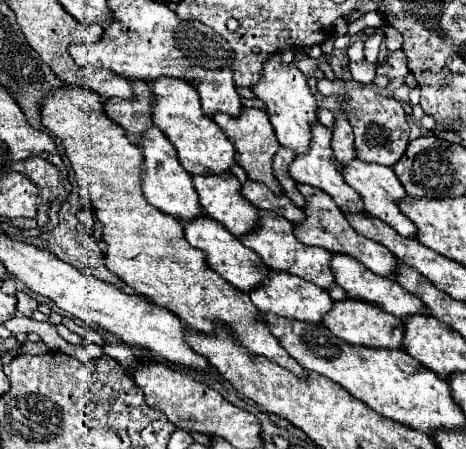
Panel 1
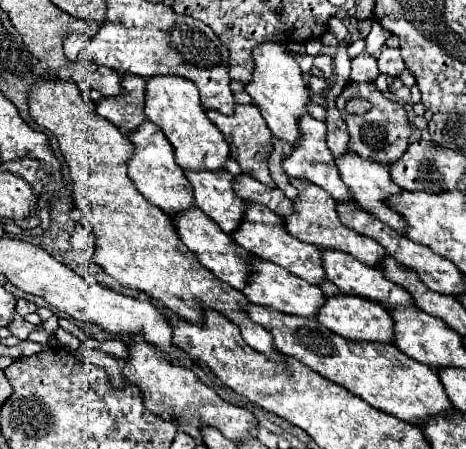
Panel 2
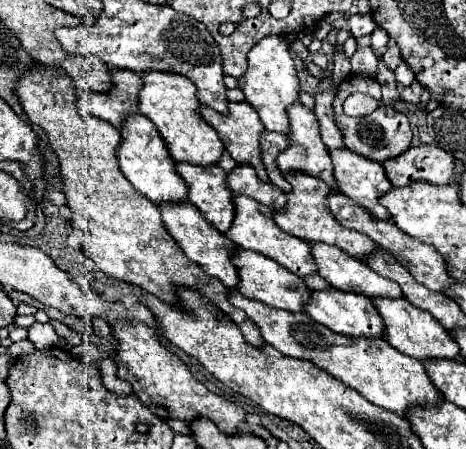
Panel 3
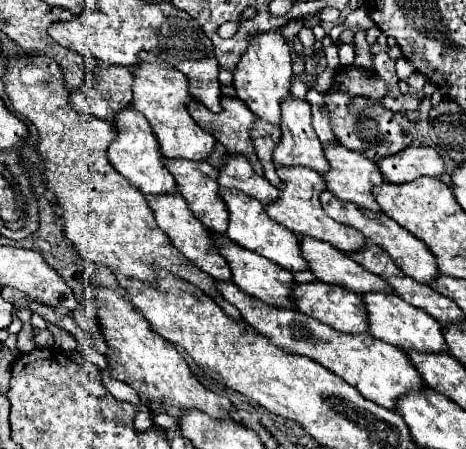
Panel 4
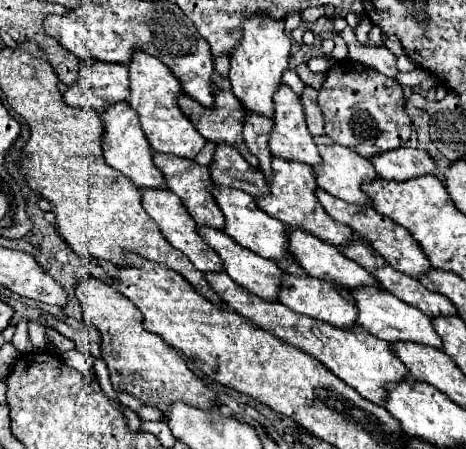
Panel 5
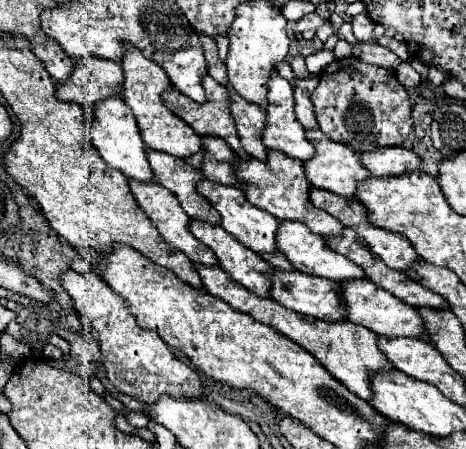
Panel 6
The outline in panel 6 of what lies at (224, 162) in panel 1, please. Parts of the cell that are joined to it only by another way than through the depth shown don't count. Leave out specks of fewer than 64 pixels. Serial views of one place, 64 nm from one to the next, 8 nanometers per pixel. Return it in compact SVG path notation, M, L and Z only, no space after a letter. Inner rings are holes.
M124 44L124 56L122 56L122 72L124 72L124 80L122 80L122 100L126 102L126 106L132 110L138 128L140 128L140 136L144 140L144 144L152 150L160 150L178 158L188 158L192 154L196 154L200 150L200 136L178 116L174 116L164 104L162 104L162 92L170 88L170 80L166 76L166 72L154 64L152 60L144 58L144 54L134 48L132 44Z

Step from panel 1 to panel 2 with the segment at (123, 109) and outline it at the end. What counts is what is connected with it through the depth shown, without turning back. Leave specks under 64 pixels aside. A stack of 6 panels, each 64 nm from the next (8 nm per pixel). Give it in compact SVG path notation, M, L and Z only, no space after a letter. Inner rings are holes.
M124 74L122 76L122 94L112 98L100 98L90 100L94 104L94 110L98 116L106 118L114 126L118 126L124 132L130 132L132 128L140 126L144 116L144 88L146 80L140 76Z

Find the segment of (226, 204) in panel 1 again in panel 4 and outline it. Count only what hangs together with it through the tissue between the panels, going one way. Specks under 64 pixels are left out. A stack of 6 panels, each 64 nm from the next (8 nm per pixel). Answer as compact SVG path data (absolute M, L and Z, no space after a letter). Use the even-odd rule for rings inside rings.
M164 158L164 166L174 176L176 192L184 196L192 214L212 232L224 234L228 228L228 212L226 212L222 198L218 196L218 188L220 188L218 186L218 170L214 166L210 166L208 162L192 162L192 160L188 162L188 160L168 160L168 158Z

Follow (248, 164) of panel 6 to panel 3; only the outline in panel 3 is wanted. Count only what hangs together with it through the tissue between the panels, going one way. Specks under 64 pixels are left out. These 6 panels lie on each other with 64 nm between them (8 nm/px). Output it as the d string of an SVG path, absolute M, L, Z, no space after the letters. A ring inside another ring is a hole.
M286 172L284 178L290 182L292 190L286 194L288 196L286 206L280 208L280 210L274 210L274 220L276 220L276 224L284 232L290 232L292 236L296 236L300 240L306 240L306 242L326 242L326 244L332 244L332 246L348 252L354 258L362 258L362 256L368 256L370 252L374 252L376 244L368 236L364 236L362 232L344 228L328 212L328 206L326 206L326 196L330 192L328 184L324 184L324 182L320 182L314 176L304 174L304 172Z

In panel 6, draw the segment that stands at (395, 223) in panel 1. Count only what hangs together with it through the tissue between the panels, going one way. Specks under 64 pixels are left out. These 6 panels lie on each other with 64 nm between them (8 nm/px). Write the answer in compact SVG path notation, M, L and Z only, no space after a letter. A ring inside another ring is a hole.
M306 130L306 138L308 142L314 146L316 154L314 154L314 160L306 160L304 162L304 174L308 176L310 184L316 186L316 188L324 188L324 190L330 190L338 196L346 196L346 198L354 198L354 190L356 190L356 184L364 178L370 176L370 172L360 164L360 158L356 152L352 152L352 148L340 144L340 142L332 142L328 140L322 132L316 132L314 130Z

